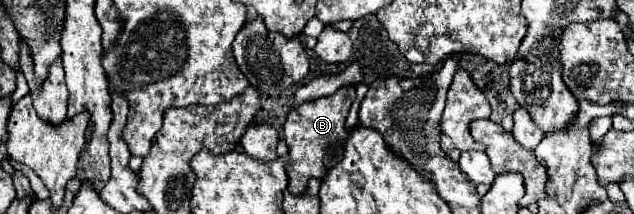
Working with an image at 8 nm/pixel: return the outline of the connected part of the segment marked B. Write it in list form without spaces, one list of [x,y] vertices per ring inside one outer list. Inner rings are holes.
[[[343,87],[335,95],[329,97],[319,97],[315,101],[307,101],[297,105],[295,109],[289,111],[287,121],[283,125],[283,137],[289,147],[289,165],[287,165],[287,175],[289,175],[289,191],[291,193],[301,193],[307,189],[307,181],[311,177],[323,179],[327,169],[338,163],[343,158],[341,147],[347,137],[347,131],[343,133],[343,119],[347,119],[347,113],[351,109],[351,103],[355,99],[355,87]],[[327,149],[333,149],[335,154],[329,165],[325,164]]]

